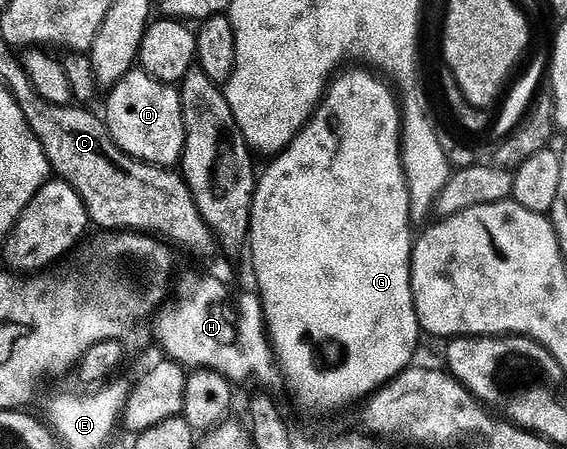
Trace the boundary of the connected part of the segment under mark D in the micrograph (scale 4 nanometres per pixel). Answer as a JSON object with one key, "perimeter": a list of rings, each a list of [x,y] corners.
{"perimeter":[[[130,71],[110,86],[105,122],[113,143],[145,164],[175,167],[183,160],[185,123],[179,90],[142,71]]]}

